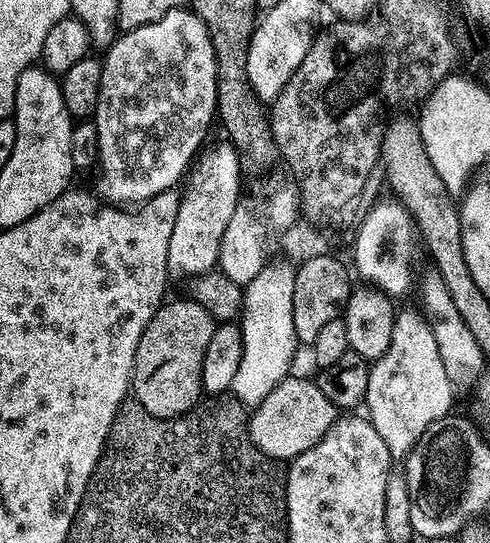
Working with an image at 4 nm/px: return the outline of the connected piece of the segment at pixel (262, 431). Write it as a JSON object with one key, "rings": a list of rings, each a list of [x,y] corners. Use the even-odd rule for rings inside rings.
{"rings":[[[289,377],[270,389],[261,403],[255,404],[248,420],[248,432],[262,453],[277,461],[291,461],[306,453],[306,449],[318,445],[337,418],[338,408],[322,389],[318,389],[315,381]]]}

